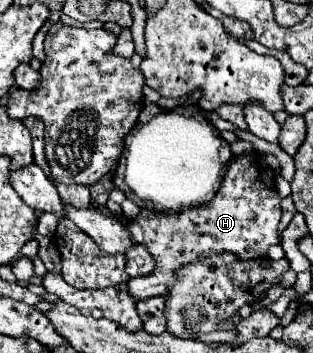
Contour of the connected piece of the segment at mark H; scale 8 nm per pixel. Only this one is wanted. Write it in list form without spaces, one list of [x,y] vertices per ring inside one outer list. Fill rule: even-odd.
[[[260,153],[240,155],[228,165],[224,185],[220,193],[200,209],[188,209],[180,215],[160,215],[142,209],[128,225],[132,239],[148,249],[156,261],[156,273],[148,277],[136,277],[128,281],[128,291],[134,301],[142,301],[154,295],[166,295],[168,285],[180,265],[194,261],[200,255],[232,251],[244,259],[258,259],[268,253],[268,247],[278,245],[278,225],[282,217],[280,195],[274,183],[274,171],[268,167]]]

